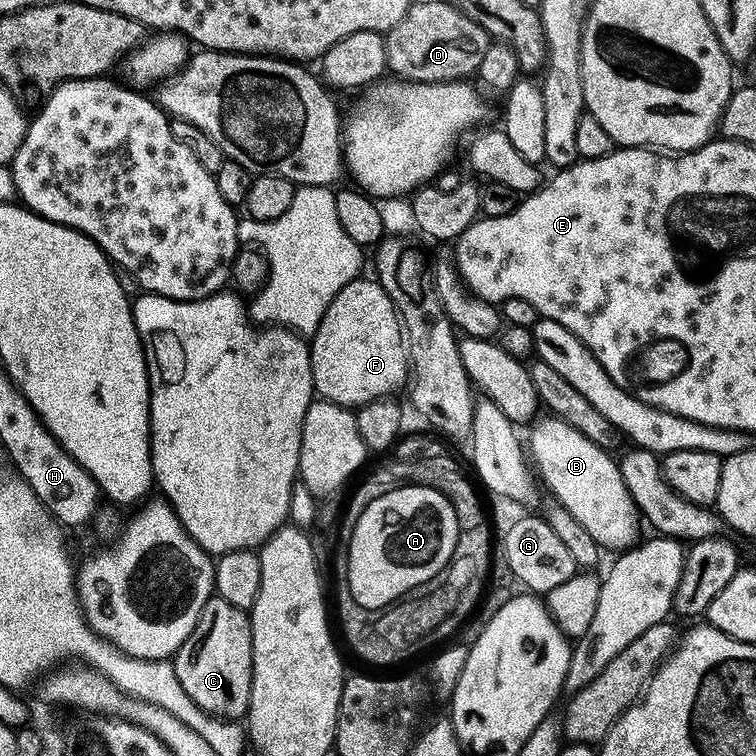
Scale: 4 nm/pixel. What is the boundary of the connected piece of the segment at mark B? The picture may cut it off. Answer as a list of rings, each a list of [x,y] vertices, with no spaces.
[[[559,418],[550,419],[537,419],[531,425],[532,433],[526,436],[526,448],[539,479],[548,483],[549,490],[560,499],[559,507],[577,519],[601,549],[633,547],[638,540],[636,535],[640,532],[642,517],[626,490],[619,463],[574,426]]]

